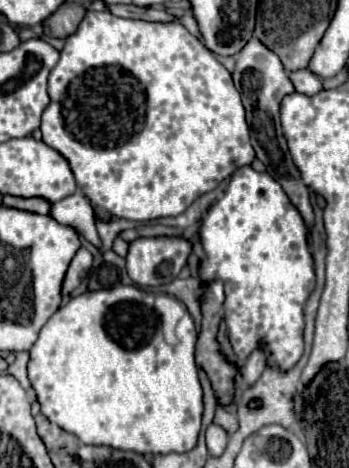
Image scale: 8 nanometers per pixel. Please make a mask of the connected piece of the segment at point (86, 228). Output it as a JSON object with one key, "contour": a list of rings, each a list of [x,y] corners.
{"contour":[[[80,193],[70,195],[70,197],[54,203],[50,207],[48,215],[52,219],[56,219],[60,225],[70,225],[82,237],[86,237],[90,243],[94,243],[96,247],[100,247],[100,239],[98,239],[98,233],[96,233],[92,207],[90,207],[90,203]]]}

